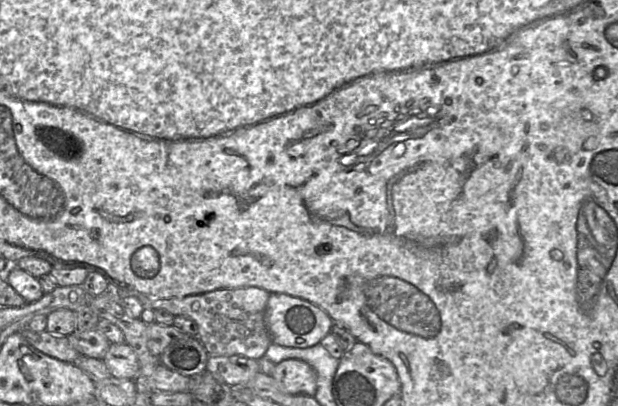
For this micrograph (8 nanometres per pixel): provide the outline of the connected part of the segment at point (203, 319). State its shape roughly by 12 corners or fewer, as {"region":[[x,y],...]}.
{"region":[[217,289],[145,308],[194,320],[209,356],[258,360],[271,343],[270,293]]}

